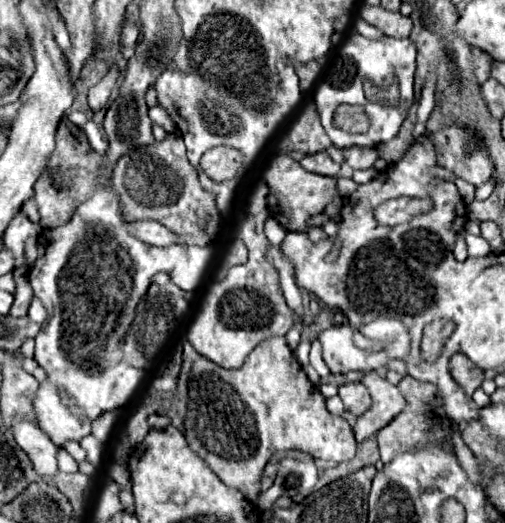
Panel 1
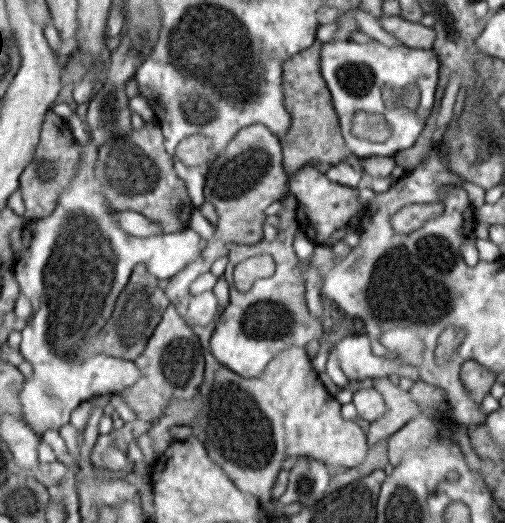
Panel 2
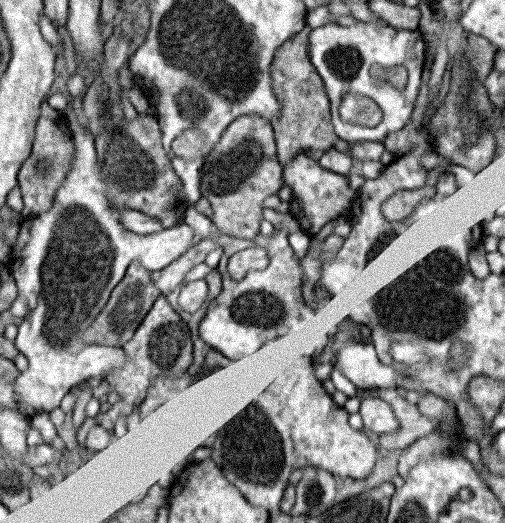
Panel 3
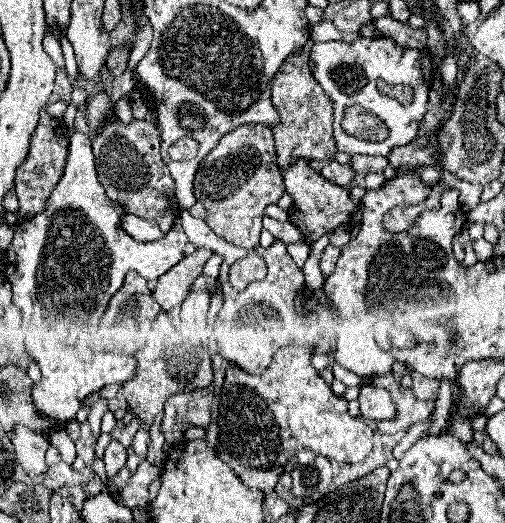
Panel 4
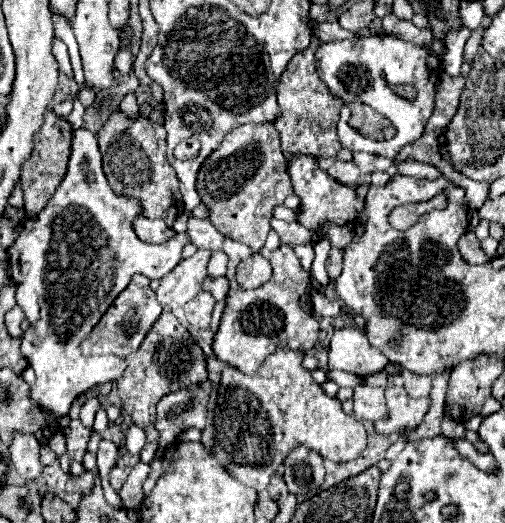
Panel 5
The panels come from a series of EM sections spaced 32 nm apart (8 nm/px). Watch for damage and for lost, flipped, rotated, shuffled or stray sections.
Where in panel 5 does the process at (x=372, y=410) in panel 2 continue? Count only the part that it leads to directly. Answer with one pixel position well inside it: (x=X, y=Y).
(x=370, y=402)

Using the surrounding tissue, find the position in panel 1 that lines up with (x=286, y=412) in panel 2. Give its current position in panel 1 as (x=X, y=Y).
(x=269, y=404)

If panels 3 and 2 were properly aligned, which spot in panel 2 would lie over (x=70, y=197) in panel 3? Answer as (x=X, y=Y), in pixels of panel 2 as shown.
(x=72, y=200)

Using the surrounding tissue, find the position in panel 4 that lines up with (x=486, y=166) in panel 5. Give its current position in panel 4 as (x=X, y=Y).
(x=480, y=167)

